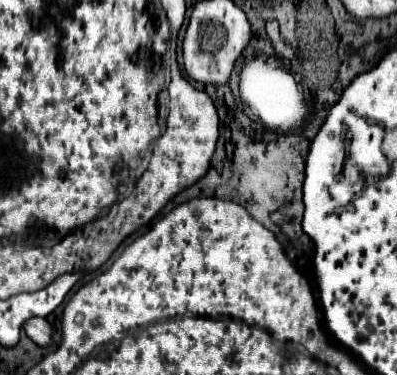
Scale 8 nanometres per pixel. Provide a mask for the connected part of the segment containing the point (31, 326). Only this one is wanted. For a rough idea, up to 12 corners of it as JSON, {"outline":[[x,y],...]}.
{"outline":[[41,317],[25,323],[25,333],[39,347],[51,345],[51,325]]}

